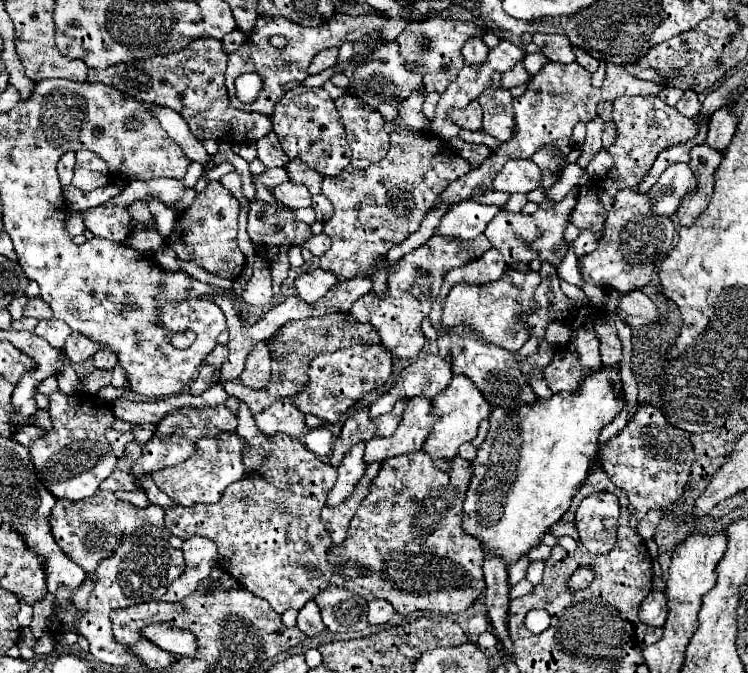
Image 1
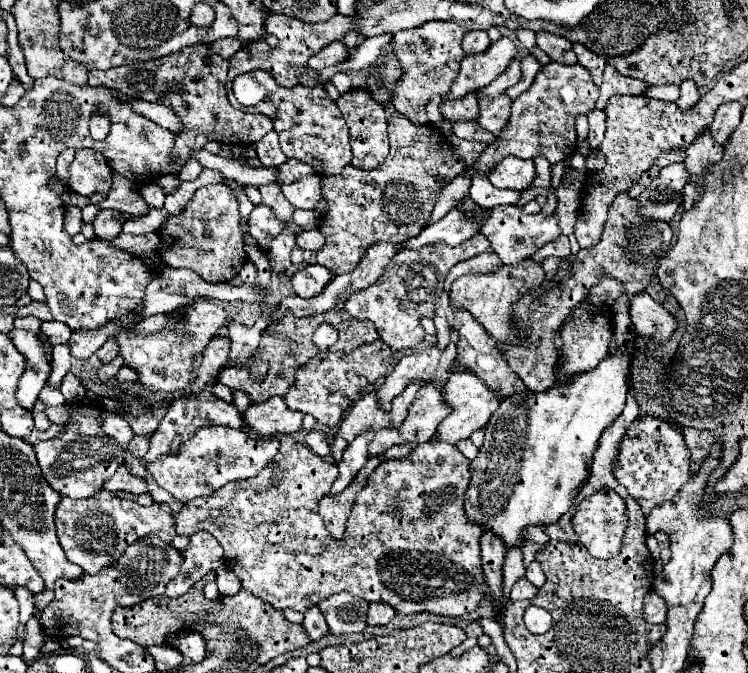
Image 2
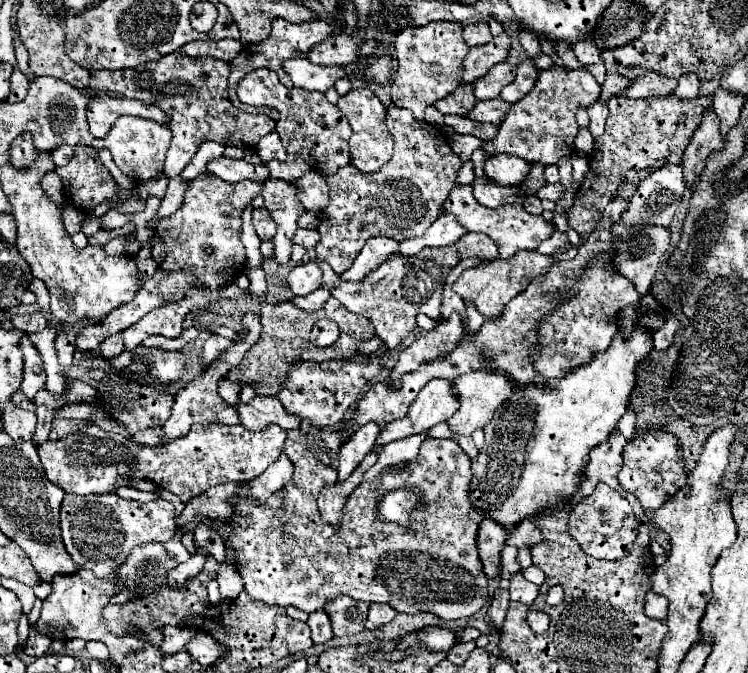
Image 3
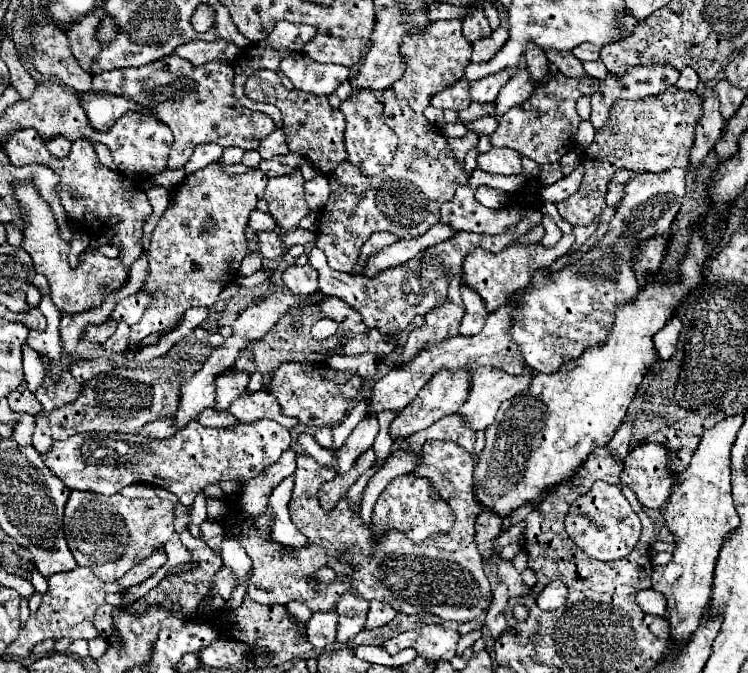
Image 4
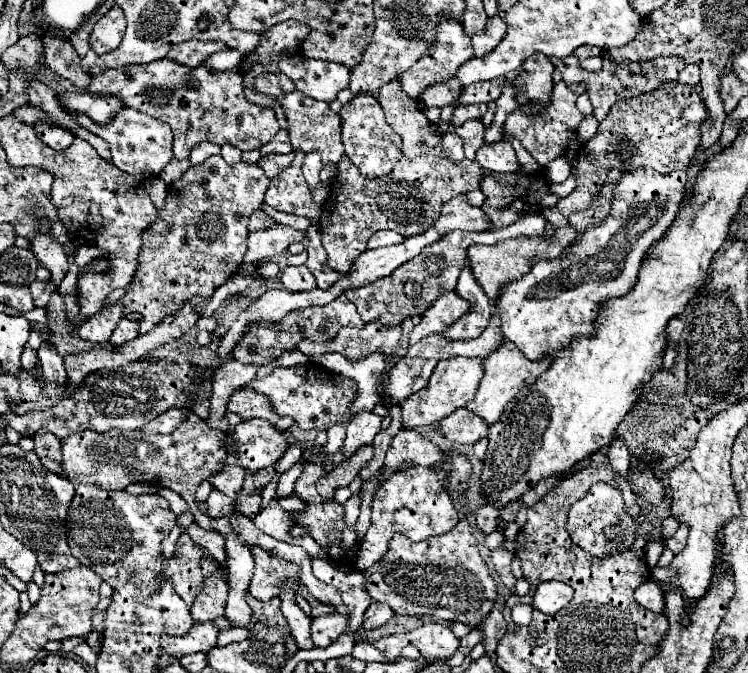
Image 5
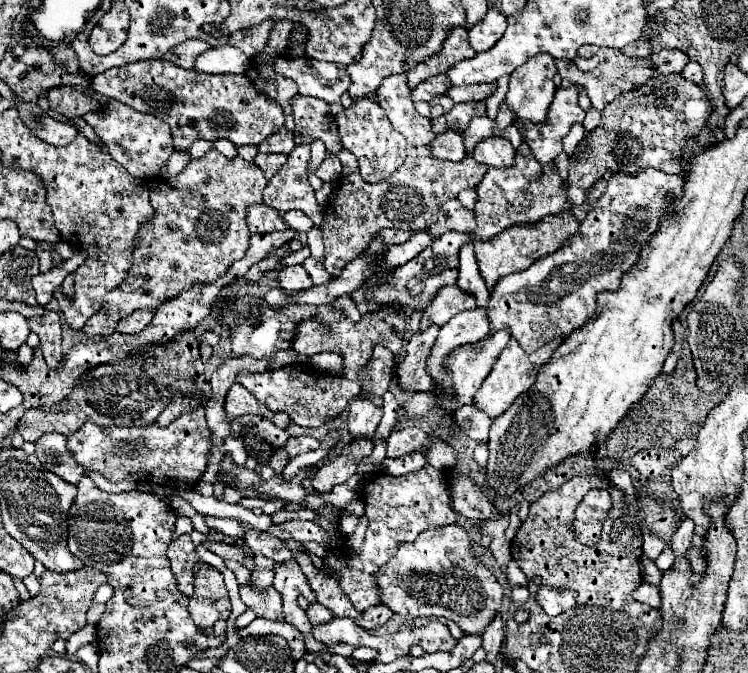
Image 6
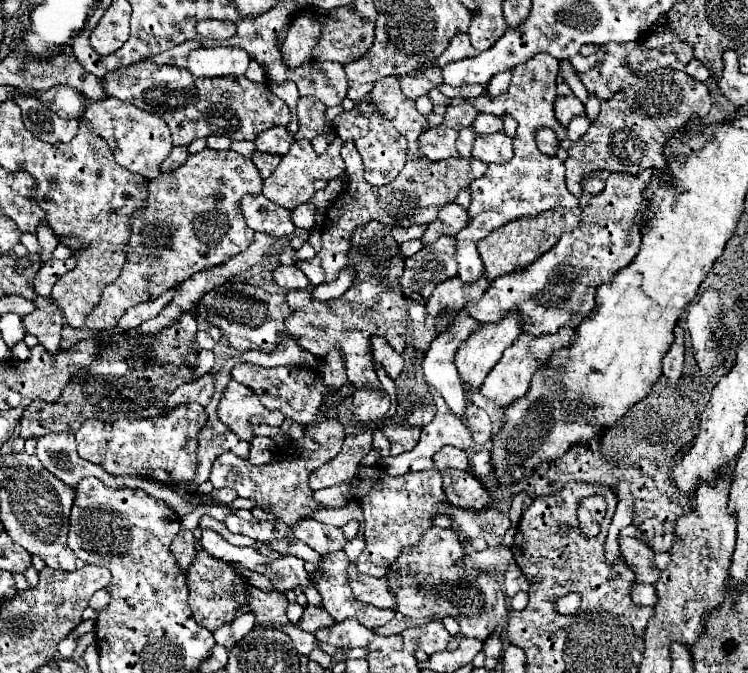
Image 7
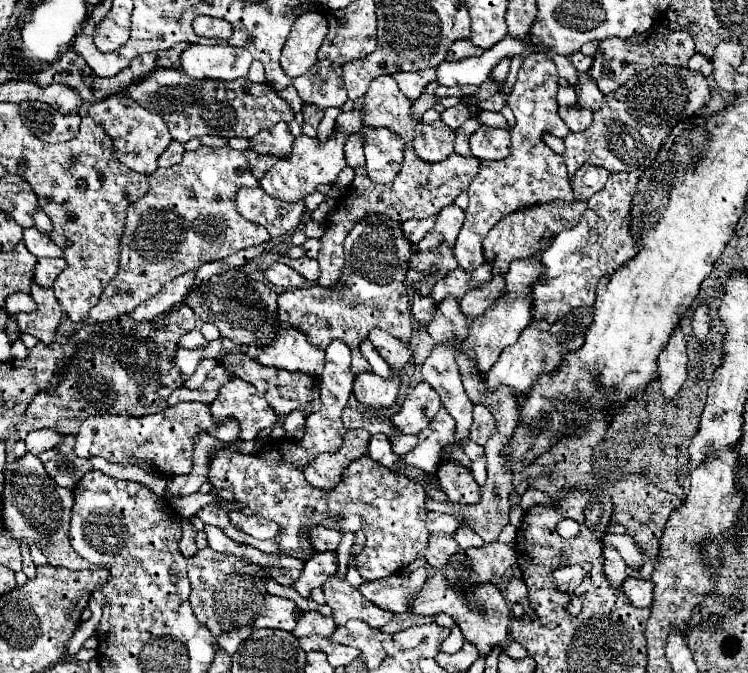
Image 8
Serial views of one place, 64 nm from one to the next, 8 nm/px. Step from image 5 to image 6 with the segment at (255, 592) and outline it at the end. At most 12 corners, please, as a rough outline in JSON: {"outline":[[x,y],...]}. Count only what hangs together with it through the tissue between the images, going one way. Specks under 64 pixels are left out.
{"outline":[[256,554],[252,586],[272,586],[272,560]]}

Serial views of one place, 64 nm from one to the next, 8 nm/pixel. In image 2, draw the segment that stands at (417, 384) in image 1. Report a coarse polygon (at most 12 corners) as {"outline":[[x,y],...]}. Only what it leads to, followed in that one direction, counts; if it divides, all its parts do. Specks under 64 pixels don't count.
{"outline":[[452,328],[446,348],[428,342],[410,350],[378,388],[388,410],[408,380],[446,384],[460,338]]}

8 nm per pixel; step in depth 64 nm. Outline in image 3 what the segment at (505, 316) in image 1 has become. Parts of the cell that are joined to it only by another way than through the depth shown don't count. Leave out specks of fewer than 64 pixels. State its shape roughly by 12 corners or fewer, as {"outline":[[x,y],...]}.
{"outline":[[522,250],[466,268],[452,288],[484,318],[548,272],[556,254]]}

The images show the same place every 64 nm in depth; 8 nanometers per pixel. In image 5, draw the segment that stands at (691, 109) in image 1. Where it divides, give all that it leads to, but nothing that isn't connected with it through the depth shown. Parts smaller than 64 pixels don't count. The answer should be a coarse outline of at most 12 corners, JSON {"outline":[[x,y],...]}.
{"outline":[[688,64],[680,72],[678,82],[698,86],[700,68]]}

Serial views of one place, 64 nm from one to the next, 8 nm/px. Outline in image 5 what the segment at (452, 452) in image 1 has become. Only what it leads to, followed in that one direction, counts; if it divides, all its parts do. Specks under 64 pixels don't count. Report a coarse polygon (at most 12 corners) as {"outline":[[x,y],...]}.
{"outline":[[514,342],[486,358],[466,404],[488,424],[550,366],[528,360]]}

